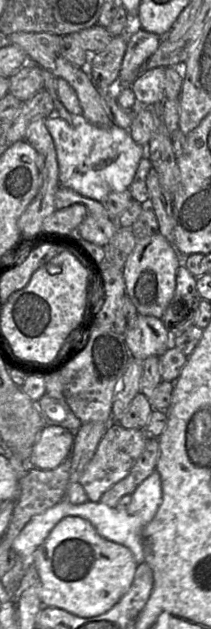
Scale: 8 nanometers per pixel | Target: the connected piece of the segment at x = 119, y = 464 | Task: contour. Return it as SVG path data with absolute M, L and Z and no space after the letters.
M110 422L95 454L85 467L79 483L84 488L88 499L100 502L102 495L114 484L125 478L140 457L149 436L145 429L127 429L118 422Z

